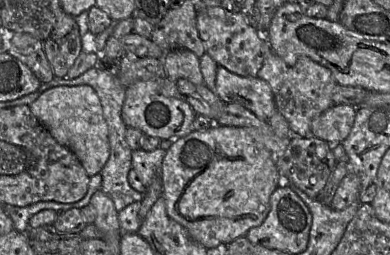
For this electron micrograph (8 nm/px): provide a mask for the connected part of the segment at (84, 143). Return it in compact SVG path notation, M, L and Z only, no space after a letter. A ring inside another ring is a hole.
M90 85L50 88L29 107L52 137L75 154L90 177L101 172L110 154L108 127L99 97Z

